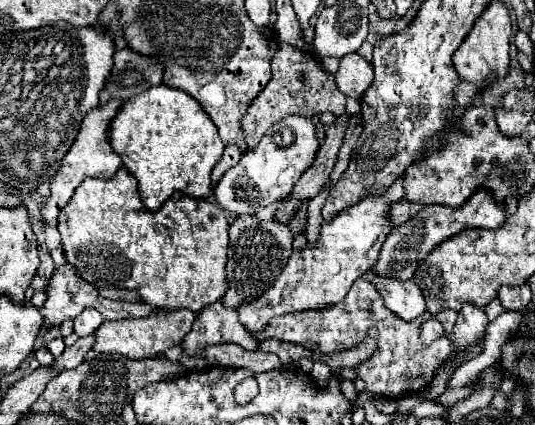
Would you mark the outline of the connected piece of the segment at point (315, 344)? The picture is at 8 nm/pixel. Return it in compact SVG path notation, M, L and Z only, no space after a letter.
M361 277L351 285L347 297L343 301L339 301L339 305L335 305L331 309L323 309L323 311L289 313L289 315L277 317L275 321L271 321L271 325L263 333L257 333L255 337L281 339L281 341L303 345L309 351L335 353L335 351L345 351L345 349L355 347L359 341L363 341L367 337L369 327L377 327L379 329L378 348L367 363L357 365L357 375L365 381L367 391L377 393L377 395L387 395L387 399L397 401L409 389L425 389L433 381L439 363L451 353L451 343L447 339L447 333L451 333L457 313L451 313L447 309L437 315L425 313L425 321L427 319L441 321L441 325L445 329L445 335L439 337L437 341L433 341L433 345L425 345L419 339L421 323L423 323L421 317L415 321L403 323L399 317L395 317L383 305L383 299L379 297L377 289L367 279Z

